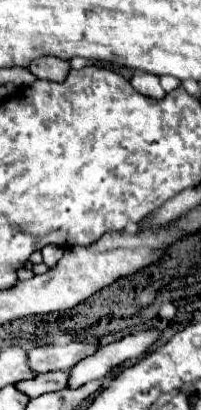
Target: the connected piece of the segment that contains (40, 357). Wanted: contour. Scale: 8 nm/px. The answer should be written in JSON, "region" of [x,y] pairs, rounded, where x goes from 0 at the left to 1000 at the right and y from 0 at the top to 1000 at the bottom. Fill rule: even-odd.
{"region":[[[343,832],[313,841],[224,841],[174,846],[134,856],[134,885],[144,900],[174,910],[244,910],[244,905],[333,905],[393,876],[443,871],[463,856],[483,856],[483,841],[403,837],[403,832]]]}

